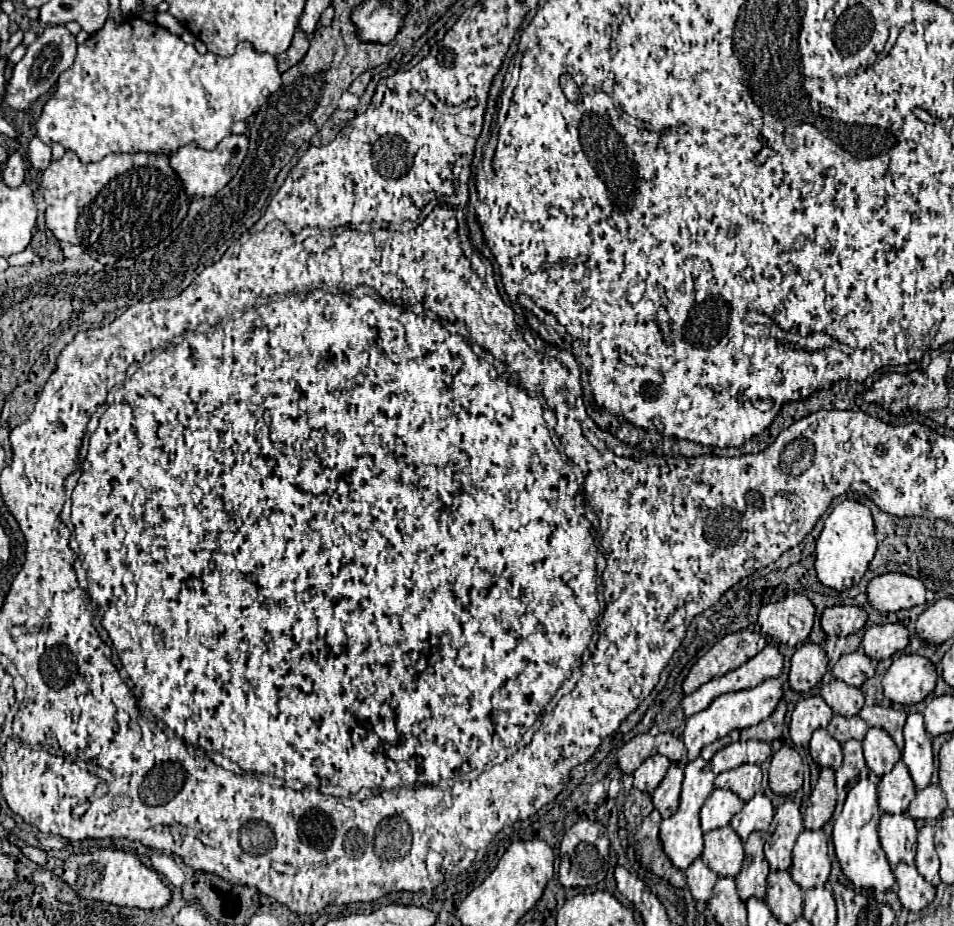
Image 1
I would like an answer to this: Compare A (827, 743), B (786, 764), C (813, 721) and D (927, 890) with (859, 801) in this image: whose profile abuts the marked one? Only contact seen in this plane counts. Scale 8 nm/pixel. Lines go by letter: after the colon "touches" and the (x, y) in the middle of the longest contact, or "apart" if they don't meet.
A: apart
B: apart
C: apart
D: touches (894, 877)

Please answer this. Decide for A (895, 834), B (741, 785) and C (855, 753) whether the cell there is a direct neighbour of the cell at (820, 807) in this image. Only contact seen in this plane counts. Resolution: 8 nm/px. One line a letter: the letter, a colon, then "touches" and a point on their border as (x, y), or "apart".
A: apart
B: apart
C: touches (835, 778)

